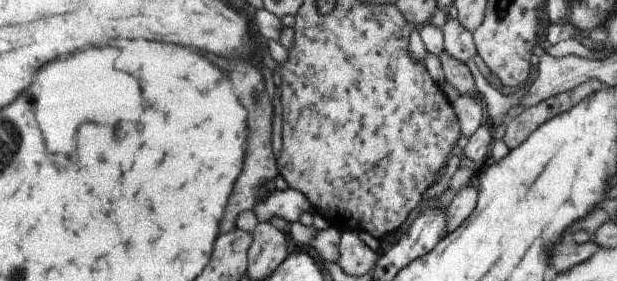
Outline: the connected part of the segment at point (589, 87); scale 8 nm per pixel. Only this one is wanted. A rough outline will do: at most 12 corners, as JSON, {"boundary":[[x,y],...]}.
{"boundary":[[585,81],[549,97],[505,121],[501,141],[509,151],[545,121],[569,111],[599,91],[599,81]]}

